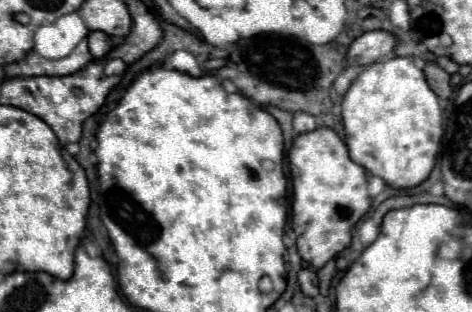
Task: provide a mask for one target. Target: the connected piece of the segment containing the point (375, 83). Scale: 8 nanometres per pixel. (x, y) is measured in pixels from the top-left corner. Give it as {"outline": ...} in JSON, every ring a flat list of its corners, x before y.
{"outline":[[406,56,380,60,376,64,370,64,356,76,356,80,350,84,348,92,342,98,342,124,350,158,366,166,372,176,380,176,386,184,394,188,412,188,428,178,430,170,434,168,444,132,438,96,428,86,424,70,414,66,414,60]]}

